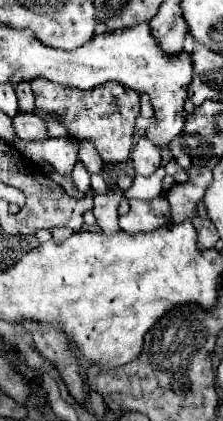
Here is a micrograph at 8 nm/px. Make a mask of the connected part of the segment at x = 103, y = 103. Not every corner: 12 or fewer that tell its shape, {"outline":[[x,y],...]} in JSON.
{"outline":[[35,78],[35,106],[105,164],[129,158],[139,94]]}

